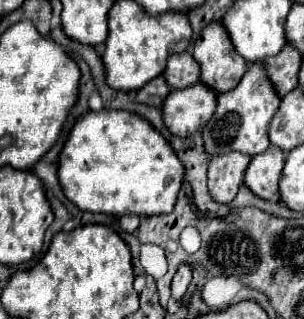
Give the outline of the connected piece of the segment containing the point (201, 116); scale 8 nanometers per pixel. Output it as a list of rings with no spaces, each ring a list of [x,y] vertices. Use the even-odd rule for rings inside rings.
[[[191,85],[173,89],[163,103],[163,119],[173,135],[189,137],[203,129],[205,121],[213,117],[217,93],[209,93],[205,85]]]

